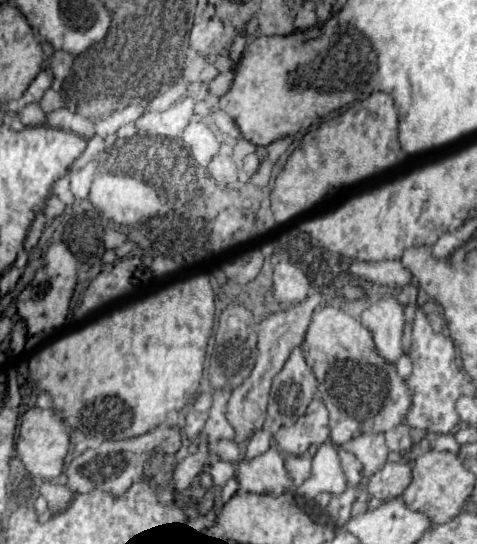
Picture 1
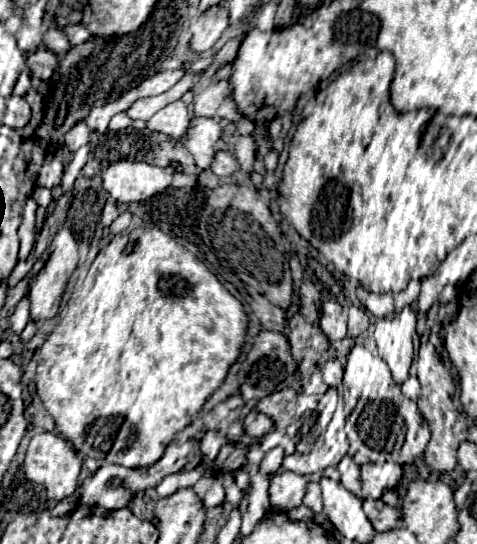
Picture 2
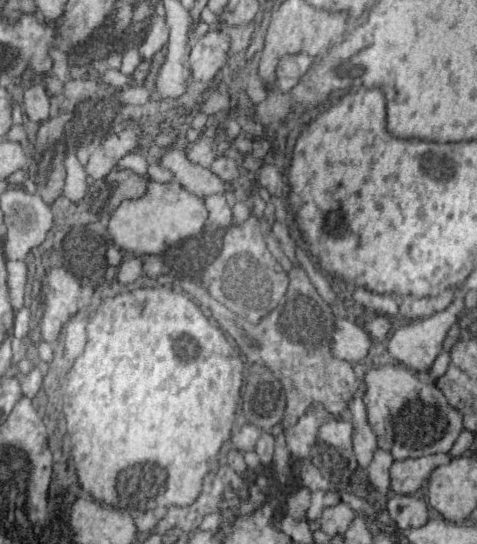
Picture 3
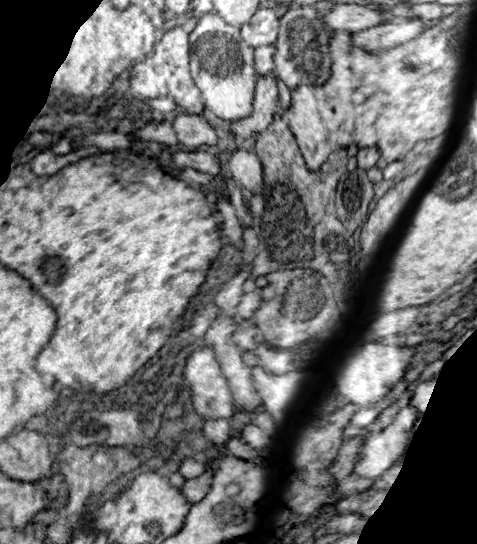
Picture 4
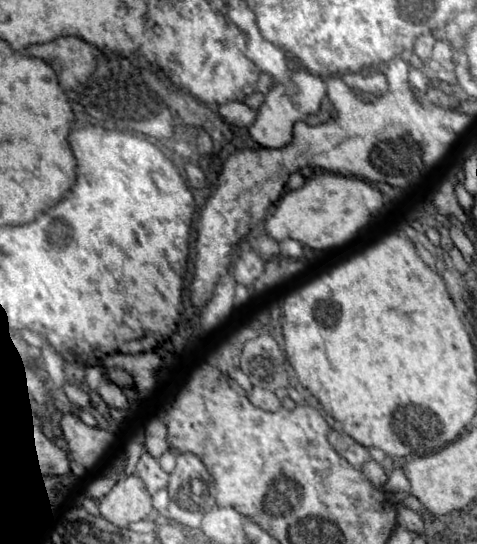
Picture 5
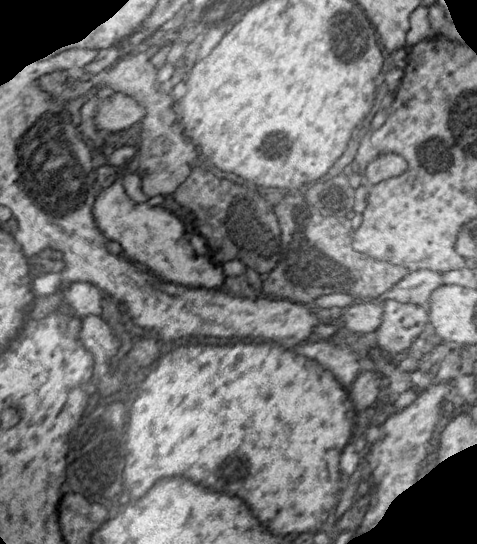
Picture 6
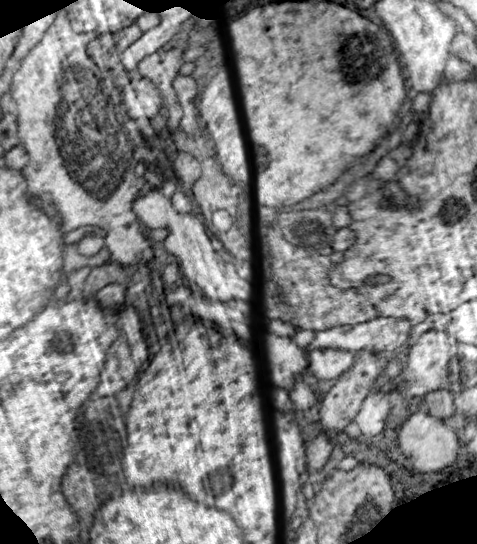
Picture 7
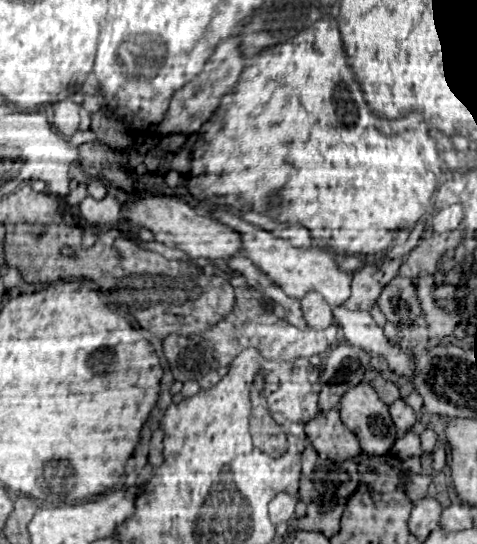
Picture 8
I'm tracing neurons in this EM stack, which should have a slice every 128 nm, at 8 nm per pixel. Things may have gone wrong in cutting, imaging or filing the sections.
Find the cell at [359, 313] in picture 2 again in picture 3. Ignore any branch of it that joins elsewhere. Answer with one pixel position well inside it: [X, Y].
[378, 327]

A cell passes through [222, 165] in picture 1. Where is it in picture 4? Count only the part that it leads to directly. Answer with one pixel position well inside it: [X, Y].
[250, 334]

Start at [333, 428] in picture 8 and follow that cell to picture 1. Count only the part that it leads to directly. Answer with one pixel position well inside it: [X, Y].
[439, 486]

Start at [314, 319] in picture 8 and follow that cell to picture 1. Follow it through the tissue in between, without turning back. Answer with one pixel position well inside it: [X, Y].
[290, 287]

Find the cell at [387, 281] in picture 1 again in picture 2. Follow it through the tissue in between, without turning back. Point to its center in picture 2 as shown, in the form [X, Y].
[384, 305]

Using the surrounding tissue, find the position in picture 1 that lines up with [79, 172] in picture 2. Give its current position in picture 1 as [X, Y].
[82, 183]

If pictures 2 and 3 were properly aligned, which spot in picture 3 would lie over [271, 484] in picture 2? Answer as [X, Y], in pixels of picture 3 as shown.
[307, 515]

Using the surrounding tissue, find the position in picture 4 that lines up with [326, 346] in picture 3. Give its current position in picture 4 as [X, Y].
[282, 194]

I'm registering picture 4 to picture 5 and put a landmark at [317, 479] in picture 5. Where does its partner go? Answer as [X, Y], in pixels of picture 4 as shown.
[438, 99]

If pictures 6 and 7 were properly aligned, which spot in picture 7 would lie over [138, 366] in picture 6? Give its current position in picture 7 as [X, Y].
[146, 355]

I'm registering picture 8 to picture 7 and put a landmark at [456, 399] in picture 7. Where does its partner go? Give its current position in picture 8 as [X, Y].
[394, 403]

